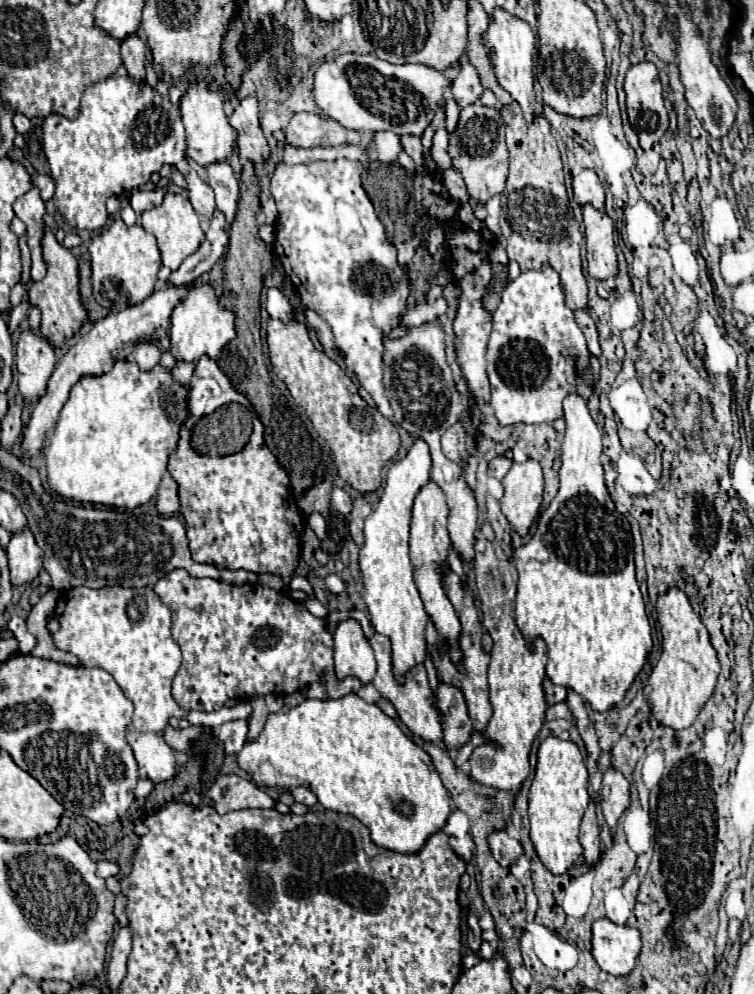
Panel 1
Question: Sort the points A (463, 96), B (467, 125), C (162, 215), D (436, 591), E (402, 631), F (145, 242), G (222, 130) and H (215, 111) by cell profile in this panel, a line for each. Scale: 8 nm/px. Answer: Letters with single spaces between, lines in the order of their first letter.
A
B
C
D
E
F
G H

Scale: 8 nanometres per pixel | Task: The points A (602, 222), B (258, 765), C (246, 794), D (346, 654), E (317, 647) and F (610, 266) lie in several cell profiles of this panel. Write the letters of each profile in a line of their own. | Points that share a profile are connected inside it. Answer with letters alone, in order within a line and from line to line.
A F
B
C
D
E

